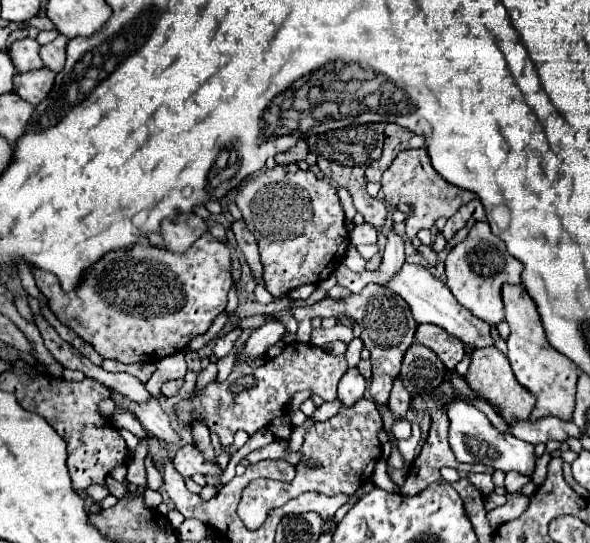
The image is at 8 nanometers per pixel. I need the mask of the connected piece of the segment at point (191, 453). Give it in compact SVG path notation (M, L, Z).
M188 443L176 451L174 465L176 465L178 473L184 477L192 477L194 473L200 473L204 477L222 477L222 473L224 473L224 469L218 463L208 461L194 443Z

